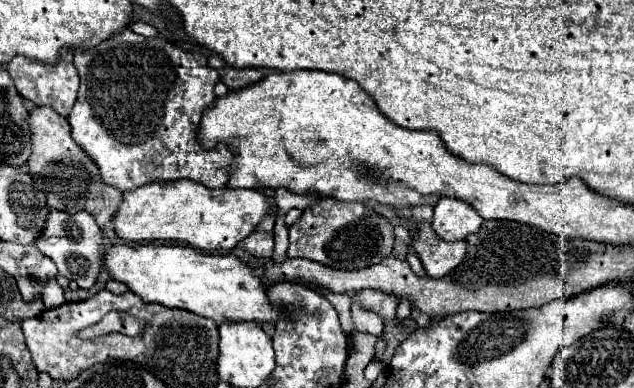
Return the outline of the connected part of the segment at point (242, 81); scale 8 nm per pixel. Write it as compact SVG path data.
M211 55L209 57L209 65L215 67L221 73L221 81L231 91L249 87L249 85L253 85L253 83L263 79L263 71L261 69L233 69L233 67L227 67L227 63L223 63L223 59L219 59L219 55Z

